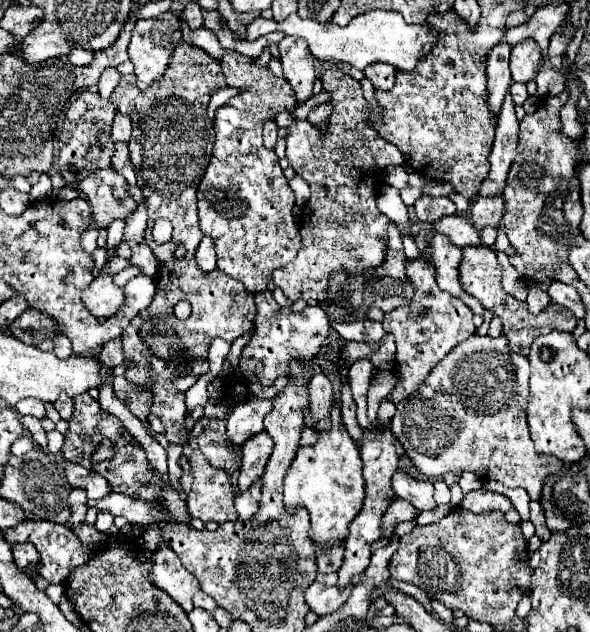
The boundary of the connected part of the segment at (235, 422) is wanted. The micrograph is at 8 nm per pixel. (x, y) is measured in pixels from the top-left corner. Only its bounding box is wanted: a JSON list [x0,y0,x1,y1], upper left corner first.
[226,399,272,445]

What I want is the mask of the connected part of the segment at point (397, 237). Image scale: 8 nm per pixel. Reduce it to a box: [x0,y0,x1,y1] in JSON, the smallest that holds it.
[388,223,403,249]

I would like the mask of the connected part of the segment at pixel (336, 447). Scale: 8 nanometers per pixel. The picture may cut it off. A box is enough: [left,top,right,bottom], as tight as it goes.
[284,405,364,549]

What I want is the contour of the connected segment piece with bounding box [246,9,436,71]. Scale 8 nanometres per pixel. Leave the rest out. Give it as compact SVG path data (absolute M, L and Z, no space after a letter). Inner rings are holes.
M372 9L364 15L356 15L356 19L352 19L348 27L338 27L332 21L318 23L312 19L302 19L298 13L292 13L284 21L258 17L248 25L246 39L254 41L254 39L274 33L274 31L282 31L286 35L306 39L314 59L318 59L322 63L348 63L356 69L364 69L372 63L390 63L396 69L410 71L412 67L416 67L418 57L422 53L428 53L436 43L436 33L430 31L428 27L408 25L400 13L384 11L384 9Z

